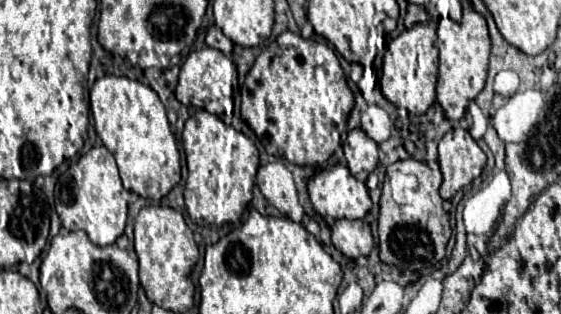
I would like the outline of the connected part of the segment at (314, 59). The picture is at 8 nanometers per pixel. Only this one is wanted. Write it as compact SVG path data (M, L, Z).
M281 33L253 63L241 89L241 117L255 131L265 151L295 165L323 165L341 145L341 133L347 129L347 117L353 109L353 93L333 49L315 39L303 39L297 33Z

